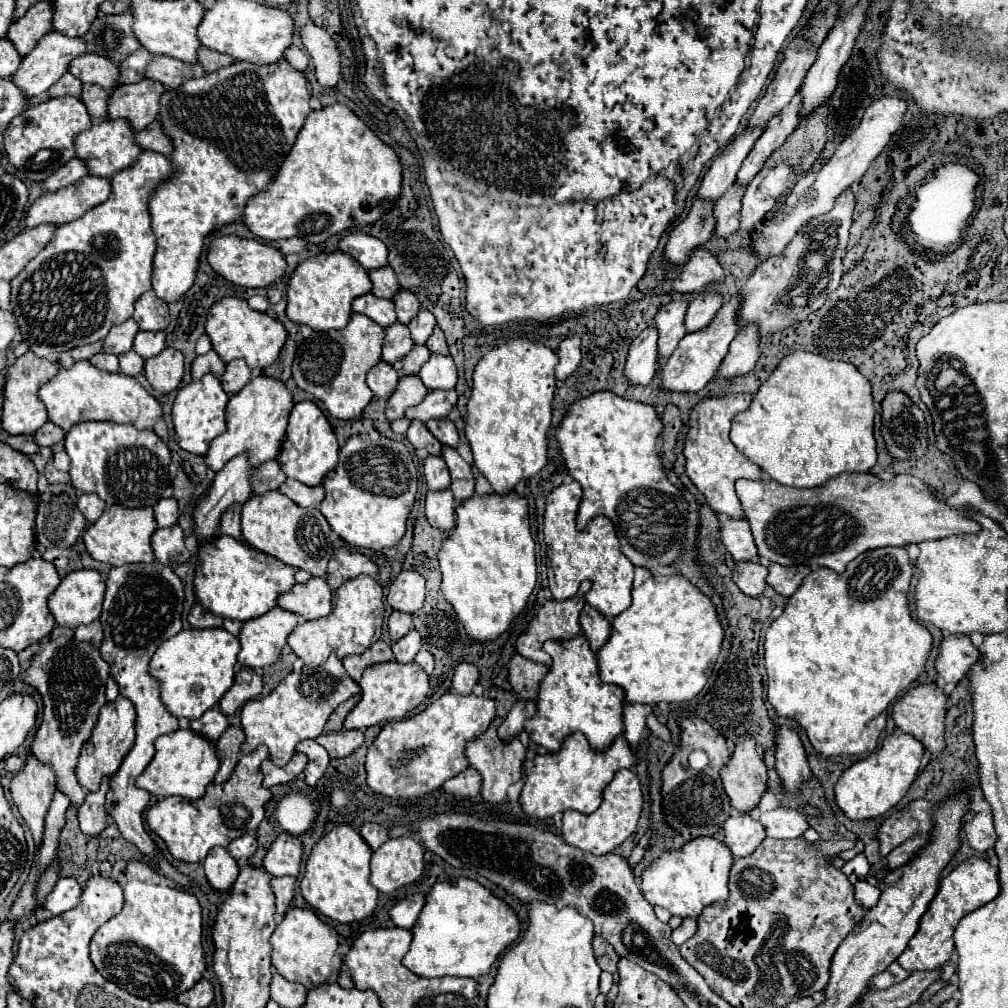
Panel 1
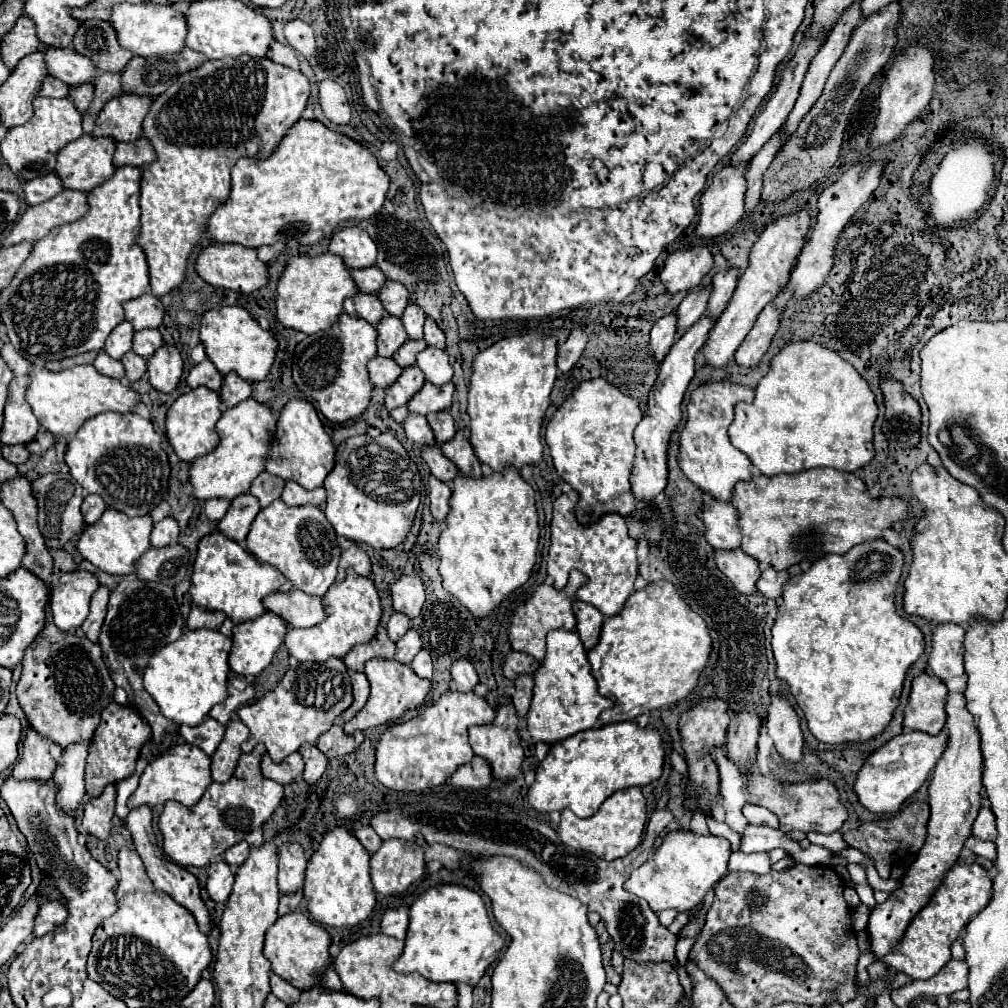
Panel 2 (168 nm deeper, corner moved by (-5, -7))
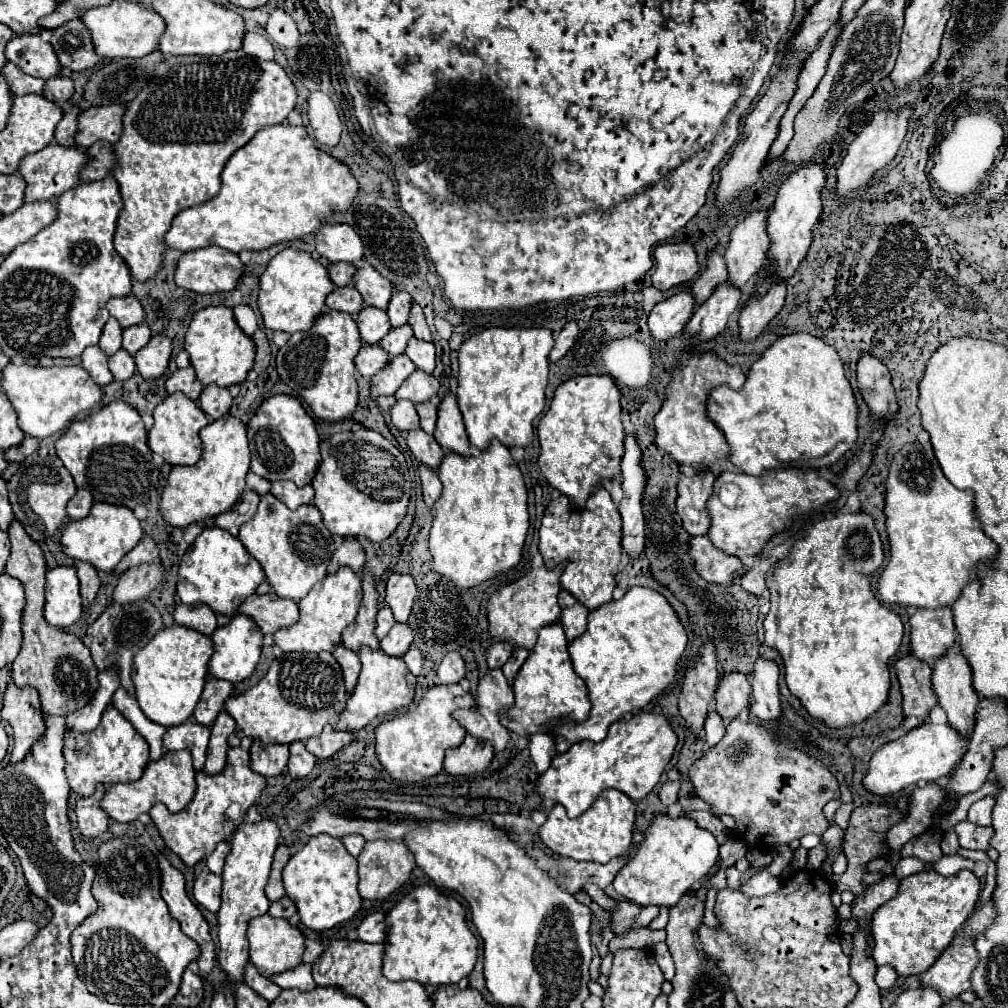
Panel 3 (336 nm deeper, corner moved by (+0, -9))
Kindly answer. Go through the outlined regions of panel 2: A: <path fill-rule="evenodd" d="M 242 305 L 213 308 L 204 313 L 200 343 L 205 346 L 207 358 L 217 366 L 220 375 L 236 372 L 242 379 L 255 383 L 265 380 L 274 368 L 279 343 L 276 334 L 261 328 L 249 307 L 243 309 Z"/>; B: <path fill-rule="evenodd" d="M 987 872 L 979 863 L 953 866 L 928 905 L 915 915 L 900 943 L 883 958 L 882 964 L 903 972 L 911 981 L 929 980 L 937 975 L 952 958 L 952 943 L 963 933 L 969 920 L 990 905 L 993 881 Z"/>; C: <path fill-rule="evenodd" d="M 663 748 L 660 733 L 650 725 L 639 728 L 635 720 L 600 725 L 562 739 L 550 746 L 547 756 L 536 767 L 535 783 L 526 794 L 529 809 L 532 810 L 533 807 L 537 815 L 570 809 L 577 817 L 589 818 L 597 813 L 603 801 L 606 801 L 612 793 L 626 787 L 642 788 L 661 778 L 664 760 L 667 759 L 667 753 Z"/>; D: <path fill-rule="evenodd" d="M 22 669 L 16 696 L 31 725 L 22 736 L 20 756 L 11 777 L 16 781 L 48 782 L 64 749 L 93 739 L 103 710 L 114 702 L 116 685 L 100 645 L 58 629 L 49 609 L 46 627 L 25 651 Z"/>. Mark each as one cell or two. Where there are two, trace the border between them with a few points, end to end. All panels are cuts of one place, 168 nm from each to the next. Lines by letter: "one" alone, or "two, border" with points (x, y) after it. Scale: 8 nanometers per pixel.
A: one
B: one
C: one
D: two, border (30, 728), (52, 740), (62, 750)

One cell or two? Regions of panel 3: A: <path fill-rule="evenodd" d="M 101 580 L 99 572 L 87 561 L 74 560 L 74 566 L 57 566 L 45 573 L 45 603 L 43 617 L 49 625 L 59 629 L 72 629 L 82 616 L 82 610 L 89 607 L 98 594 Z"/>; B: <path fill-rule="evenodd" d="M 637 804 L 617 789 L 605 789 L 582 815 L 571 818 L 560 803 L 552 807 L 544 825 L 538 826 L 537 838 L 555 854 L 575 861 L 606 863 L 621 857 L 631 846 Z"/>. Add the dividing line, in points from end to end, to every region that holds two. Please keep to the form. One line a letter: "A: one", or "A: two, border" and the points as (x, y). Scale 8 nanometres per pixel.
A: two, border (74, 566), (78, 587), (83, 607)
B: one

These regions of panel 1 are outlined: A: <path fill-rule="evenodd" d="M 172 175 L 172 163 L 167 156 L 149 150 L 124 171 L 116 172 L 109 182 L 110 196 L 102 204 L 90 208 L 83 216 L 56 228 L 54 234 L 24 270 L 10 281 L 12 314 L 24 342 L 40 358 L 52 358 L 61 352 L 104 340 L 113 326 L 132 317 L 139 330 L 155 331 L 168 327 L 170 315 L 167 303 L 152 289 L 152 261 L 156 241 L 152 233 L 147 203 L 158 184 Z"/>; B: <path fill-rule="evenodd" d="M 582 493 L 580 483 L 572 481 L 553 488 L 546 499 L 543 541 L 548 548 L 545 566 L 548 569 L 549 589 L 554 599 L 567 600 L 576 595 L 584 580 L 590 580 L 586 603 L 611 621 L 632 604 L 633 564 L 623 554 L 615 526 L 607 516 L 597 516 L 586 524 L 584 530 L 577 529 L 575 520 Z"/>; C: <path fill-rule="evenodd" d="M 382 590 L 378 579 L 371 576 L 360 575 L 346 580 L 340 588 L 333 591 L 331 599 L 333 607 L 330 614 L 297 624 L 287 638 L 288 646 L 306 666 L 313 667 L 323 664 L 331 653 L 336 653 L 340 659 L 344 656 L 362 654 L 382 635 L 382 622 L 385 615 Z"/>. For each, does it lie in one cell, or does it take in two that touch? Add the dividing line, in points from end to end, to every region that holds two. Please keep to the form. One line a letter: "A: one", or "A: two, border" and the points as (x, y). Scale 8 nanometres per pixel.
A: two, border (151, 289), (148, 289), (133, 304), (131, 316)
B: one
C: one

